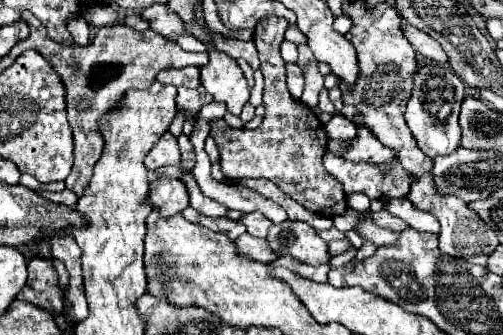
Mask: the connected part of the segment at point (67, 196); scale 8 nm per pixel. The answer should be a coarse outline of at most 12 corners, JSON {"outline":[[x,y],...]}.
{"outline":[[70,189],[60,193],[42,191],[44,199],[74,207],[78,197]]}

